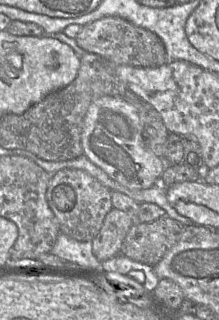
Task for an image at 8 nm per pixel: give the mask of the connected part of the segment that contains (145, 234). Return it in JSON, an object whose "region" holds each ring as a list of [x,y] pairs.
{"region":[[[167,214],[153,222],[135,222],[124,239],[120,253],[155,266],[179,241],[185,227]]]}

